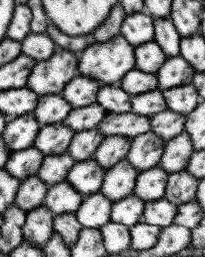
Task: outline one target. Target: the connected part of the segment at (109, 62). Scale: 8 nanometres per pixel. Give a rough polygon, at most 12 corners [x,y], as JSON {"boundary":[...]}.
{"boundary":[[120,34],[83,50],[77,73],[118,85],[135,68],[134,46]]}

